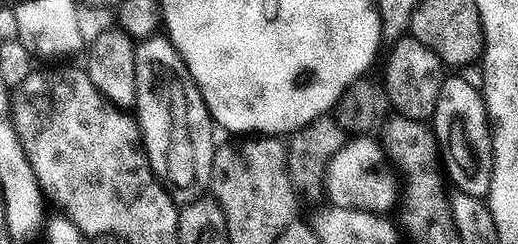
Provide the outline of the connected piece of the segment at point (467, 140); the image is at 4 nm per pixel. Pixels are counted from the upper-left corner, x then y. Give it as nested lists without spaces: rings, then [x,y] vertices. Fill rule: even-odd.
[[[448,74],[441,85],[441,93],[437,95],[433,116],[435,142],[441,152],[441,163],[450,186],[455,191],[463,191],[467,195],[483,199],[489,193],[495,156],[491,121],[487,118],[482,90],[459,75],[462,74]]]

